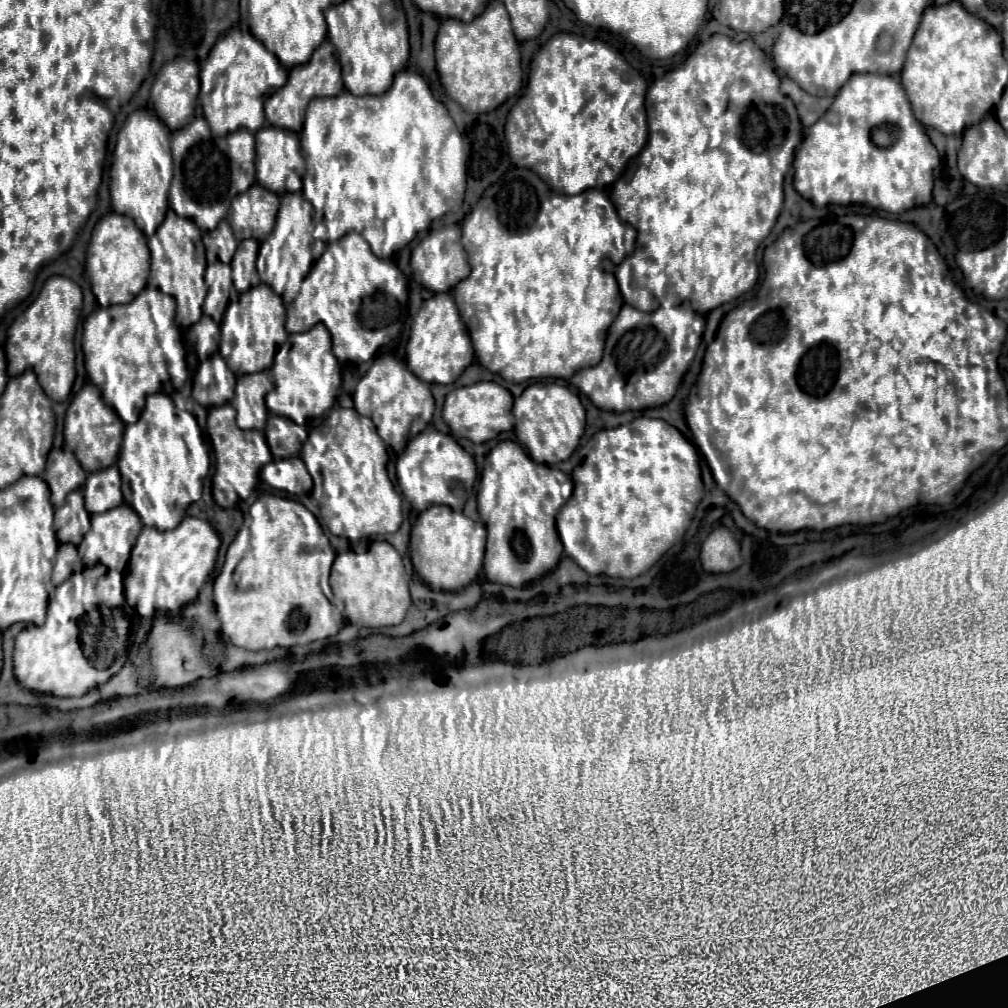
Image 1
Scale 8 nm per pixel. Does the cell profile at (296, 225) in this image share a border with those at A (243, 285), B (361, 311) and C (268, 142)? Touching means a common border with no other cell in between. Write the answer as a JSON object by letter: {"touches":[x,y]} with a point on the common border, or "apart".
{"A":{"touches":[255,264]},"B":{"touches":[300,285]},"C":{"touches":[290,193]}}

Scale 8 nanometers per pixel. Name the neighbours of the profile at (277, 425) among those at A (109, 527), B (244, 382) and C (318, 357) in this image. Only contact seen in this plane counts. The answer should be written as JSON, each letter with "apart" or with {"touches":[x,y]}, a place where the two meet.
{"A":"apart","B":{"touches":[265,421]},"C":{"touches":[287,417]}}

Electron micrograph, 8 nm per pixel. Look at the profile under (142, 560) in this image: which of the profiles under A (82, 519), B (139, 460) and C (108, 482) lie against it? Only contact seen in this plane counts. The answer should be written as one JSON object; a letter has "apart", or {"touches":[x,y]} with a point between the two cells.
{"A":"apart","B":{"touches":[167,529]},"C":"apart"}

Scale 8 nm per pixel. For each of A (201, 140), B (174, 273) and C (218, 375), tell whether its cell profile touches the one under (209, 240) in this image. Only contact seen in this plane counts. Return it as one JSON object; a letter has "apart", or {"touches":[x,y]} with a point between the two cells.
{"A":{"touches":[215,228]},"B":{"touches":[204,248]},"C":"apart"}

